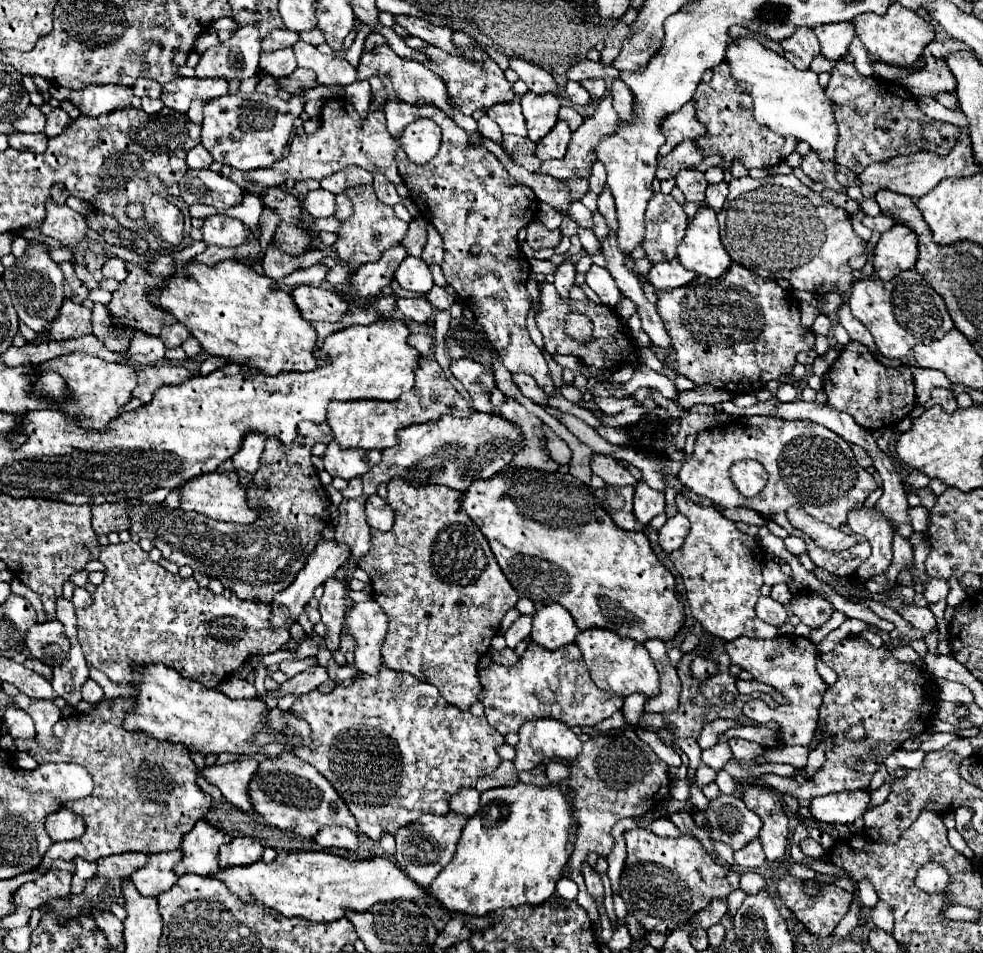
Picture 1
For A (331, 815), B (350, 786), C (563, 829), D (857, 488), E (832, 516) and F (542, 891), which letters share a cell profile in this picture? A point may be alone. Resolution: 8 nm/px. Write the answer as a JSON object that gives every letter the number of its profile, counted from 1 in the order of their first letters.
{"A":1,"B":2,"C":3,"D":4,"E":4,"F":3}

